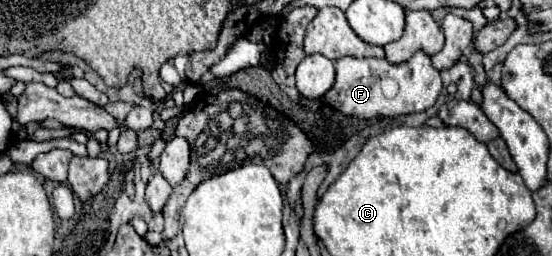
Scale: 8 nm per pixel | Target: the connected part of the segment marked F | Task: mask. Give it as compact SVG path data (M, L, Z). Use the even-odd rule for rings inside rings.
M421 51L401 65L391 65L387 63L387 59L341 57L335 61L335 69L337 69L337 79L335 79L335 85L327 91L325 101L337 111L341 111L343 115L353 115L359 119L421 113L433 107L441 93L441 75L431 65L431 57ZM389 81L397 83L397 93L393 95L385 91L385 85Z

